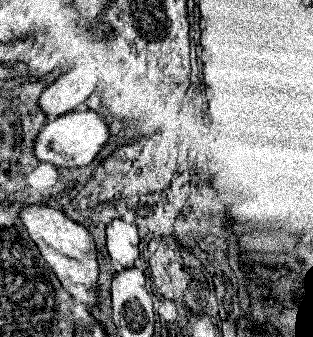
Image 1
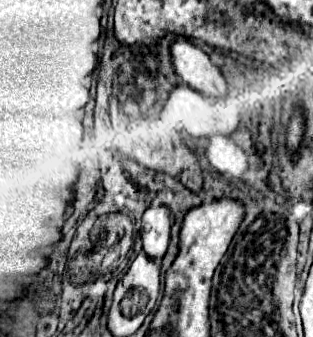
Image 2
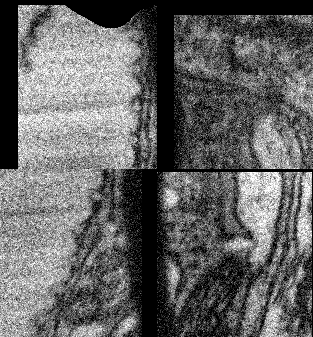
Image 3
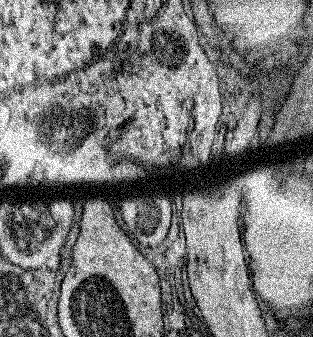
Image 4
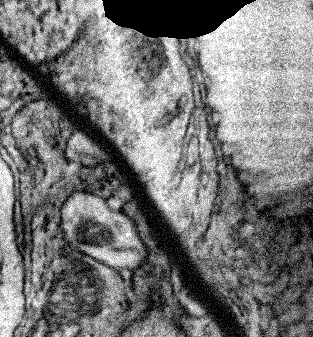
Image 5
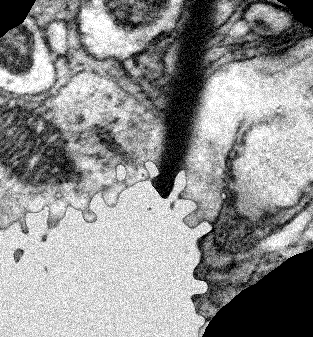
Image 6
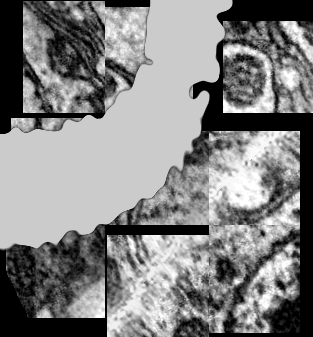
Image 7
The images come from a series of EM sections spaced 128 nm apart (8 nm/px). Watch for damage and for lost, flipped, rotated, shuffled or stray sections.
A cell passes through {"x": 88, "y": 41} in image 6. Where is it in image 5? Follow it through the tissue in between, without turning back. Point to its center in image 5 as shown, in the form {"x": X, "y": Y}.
{"x": 97, "y": 232}

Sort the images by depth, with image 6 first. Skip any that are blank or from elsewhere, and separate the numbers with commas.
6, 4, 7, 5, 1, 2, 3

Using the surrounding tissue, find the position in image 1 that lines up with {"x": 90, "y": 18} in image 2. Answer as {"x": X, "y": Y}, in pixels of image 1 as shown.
{"x": 216, "y": 53}

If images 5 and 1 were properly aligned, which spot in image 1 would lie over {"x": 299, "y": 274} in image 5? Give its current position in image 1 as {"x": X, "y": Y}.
{"x": 267, "y": 250}

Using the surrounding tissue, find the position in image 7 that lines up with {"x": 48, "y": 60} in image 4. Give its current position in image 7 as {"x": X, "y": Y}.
{"x": 283, "y": 267}

